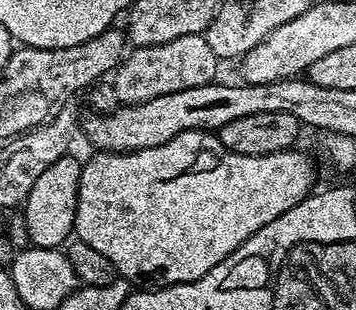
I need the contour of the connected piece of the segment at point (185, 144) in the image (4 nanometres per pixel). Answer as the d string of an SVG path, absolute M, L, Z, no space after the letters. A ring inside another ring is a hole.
M201 131L182 132L177 134L177 138L156 148L146 148L136 152L99 152L91 161L86 161L80 170L74 235L81 242L85 242L85 246L93 246L93 250L105 254L105 258L109 258L109 262L113 262L116 273L122 279L132 282L139 279L143 283L140 285L150 286L152 289L168 288L171 284L188 284L194 280L200 280L205 274L209 274L209 270L213 270L213 266L217 266L217 262L229 258L229 254L233 254L233 250L237 250L250 236L257 234L257 230L261 230L261 226L269 226L269 222L273 222L281 214L293 210L293 206L297 206L305 197L311 195L316 187L315 168L311 165L310 158L299 151L274 152L268 156L246 156L229 150L220 142L215 132Z

